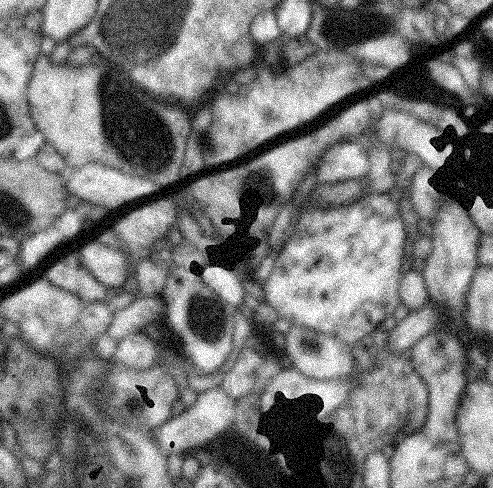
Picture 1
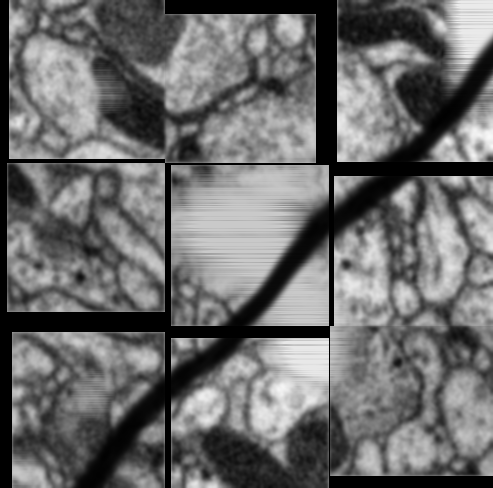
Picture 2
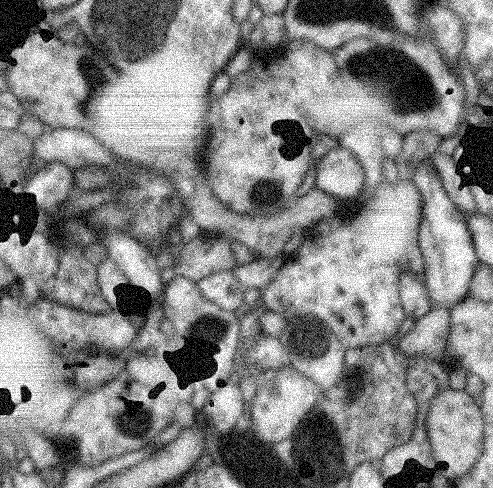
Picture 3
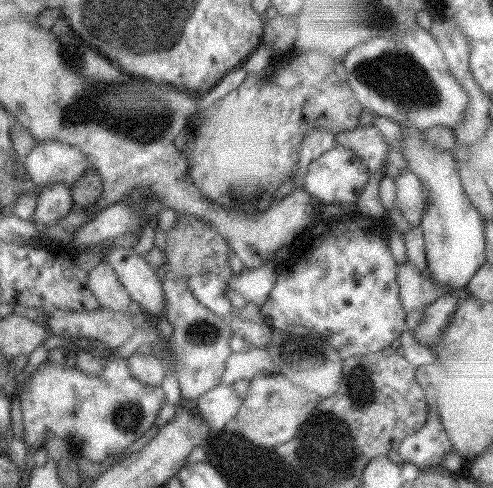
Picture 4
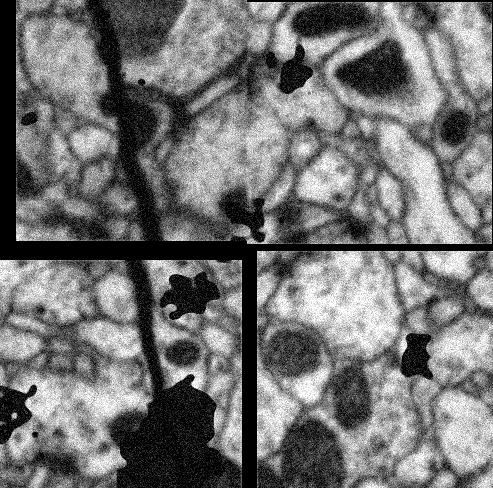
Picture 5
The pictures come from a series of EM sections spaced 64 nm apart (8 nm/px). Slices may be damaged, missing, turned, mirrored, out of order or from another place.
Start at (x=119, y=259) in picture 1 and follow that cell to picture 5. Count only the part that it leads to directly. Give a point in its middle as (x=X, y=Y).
(x=115, y=292)

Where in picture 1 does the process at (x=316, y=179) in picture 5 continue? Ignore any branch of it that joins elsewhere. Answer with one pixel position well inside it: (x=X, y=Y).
(x=348, y=162)

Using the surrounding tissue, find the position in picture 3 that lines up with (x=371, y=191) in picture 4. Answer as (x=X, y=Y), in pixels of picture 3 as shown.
(x=367, y=190)

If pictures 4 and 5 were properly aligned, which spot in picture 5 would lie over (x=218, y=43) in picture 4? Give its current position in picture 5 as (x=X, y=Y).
(x=203, y=45)

